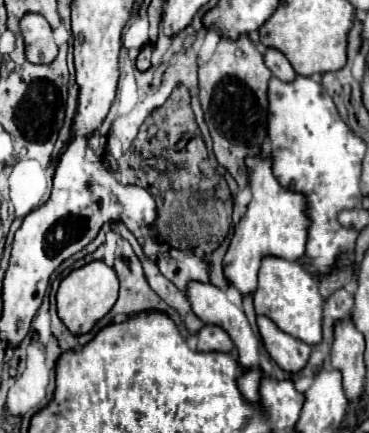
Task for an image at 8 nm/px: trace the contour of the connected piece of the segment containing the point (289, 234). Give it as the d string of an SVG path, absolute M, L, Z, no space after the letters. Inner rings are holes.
M249 155L247 157L247 171L249 171L249 183L251 183L251 203L247 207L245 217L235 225L231 245L223 259L223 269L227 279L243 293L249 295L257 287L257 271L263 255L275 255L283 259L297 261L305 253L307 245L307 233L311 219L307 215L307 197L299 191L283 187L277 177L273 175L273 157Z

